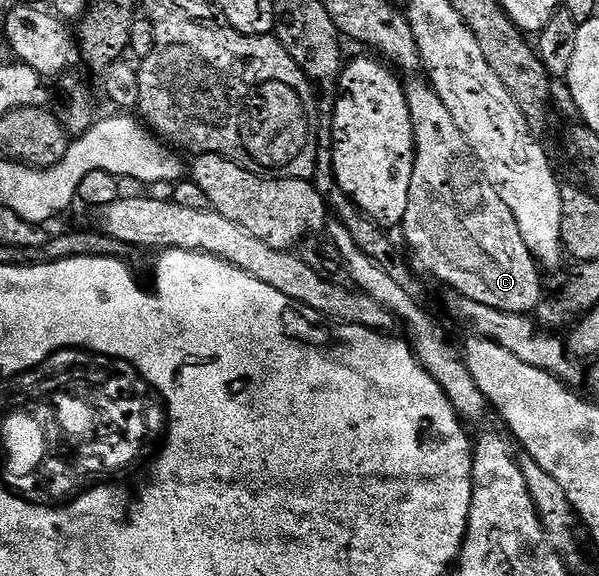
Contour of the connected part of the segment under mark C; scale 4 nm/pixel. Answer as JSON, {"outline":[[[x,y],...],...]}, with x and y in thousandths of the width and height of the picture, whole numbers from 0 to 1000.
{"outline":[[[683,137],[674,151],[693,234],[674,424],[689,431],[694,458],[750,495],[743,498],[755,507],[833,540],[888,545],[907,521],[905,469],[880,422],[873,422],[853,359],[820,325],[773,227],[760,220],[753,193],[715,139]]]}

